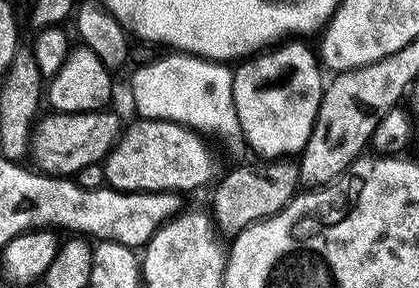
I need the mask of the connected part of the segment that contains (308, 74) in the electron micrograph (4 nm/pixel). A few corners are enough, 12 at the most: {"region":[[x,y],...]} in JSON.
{"region":[[284,42],[235,69],[234,104],[264,162],[310,142],[319,55]]}

